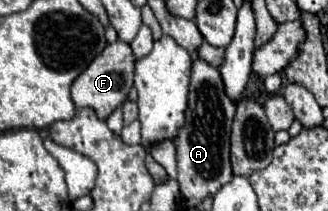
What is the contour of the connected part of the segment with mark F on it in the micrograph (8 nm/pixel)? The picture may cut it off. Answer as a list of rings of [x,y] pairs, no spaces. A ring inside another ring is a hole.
[[[117,40],[113,44],[107,44],[105,50],[87,66],[85,72],[79,74],[79,78],[71,86],[71,98],[77,108],[93,108],[101,120],[105,120],[121,102],[127,98],[129,90],[133,88],[133,50],[129,44]]]

